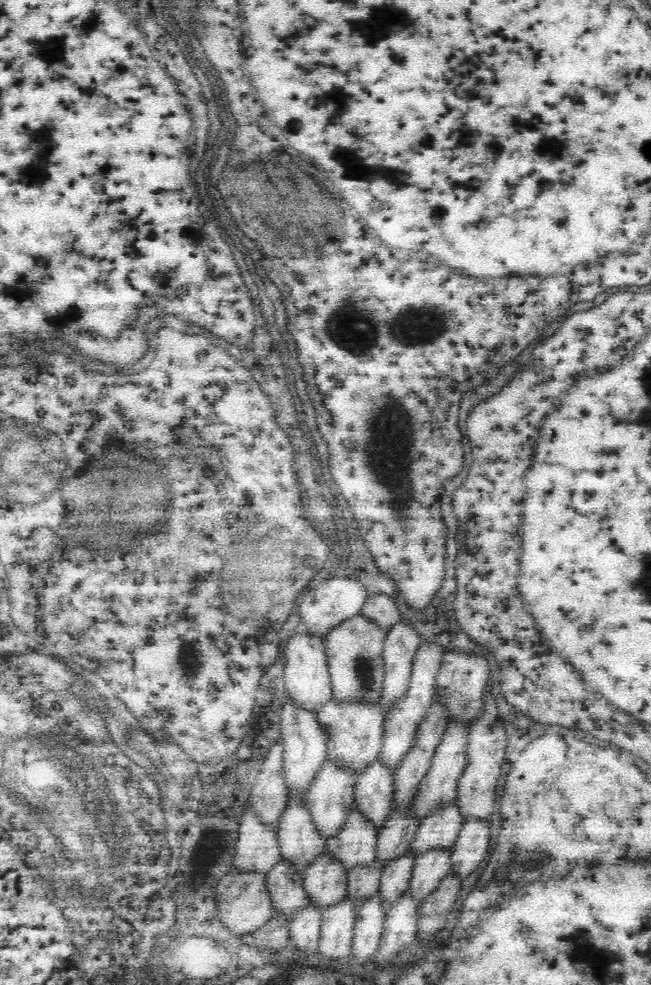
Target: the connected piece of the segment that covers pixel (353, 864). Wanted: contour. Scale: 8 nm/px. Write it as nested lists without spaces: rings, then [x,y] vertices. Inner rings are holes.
[[[352,806],[342,830],[326,841],[325,850],[347,874],[353,868],[367,867],[375,861],[377,838],[372,823]]]

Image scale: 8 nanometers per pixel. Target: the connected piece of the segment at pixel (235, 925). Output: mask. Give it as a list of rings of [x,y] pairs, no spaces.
[[[234,868],[224,875],[216,888],[216,908],[220,923],[234,936],[256,932],[272,916],[272,903],[266,891],[265,876],[262,873],[242,873]]]

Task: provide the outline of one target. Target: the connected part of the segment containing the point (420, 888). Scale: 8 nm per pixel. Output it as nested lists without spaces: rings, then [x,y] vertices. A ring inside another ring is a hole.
[[[429,850],[415,862],[409,893],[416,903],[416,912],[441,885],[442,879],[452,871],[450,856],[451,851]]]

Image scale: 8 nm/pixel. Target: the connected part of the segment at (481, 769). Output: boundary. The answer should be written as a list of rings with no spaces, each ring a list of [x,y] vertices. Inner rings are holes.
[[[490,684],[487,686],[487,699],[483,715],[469,728],[466,746],[466,768],[462,772],[457,784],[455,803],[460,809],[460,815],[466,819],[482,819],[489,822],[494,807],[497,804],[495,790],[501,776],[504,762],[504,748],[506,748],[506,733],[503,722],[498,717],[494,697],[490,693]]]

